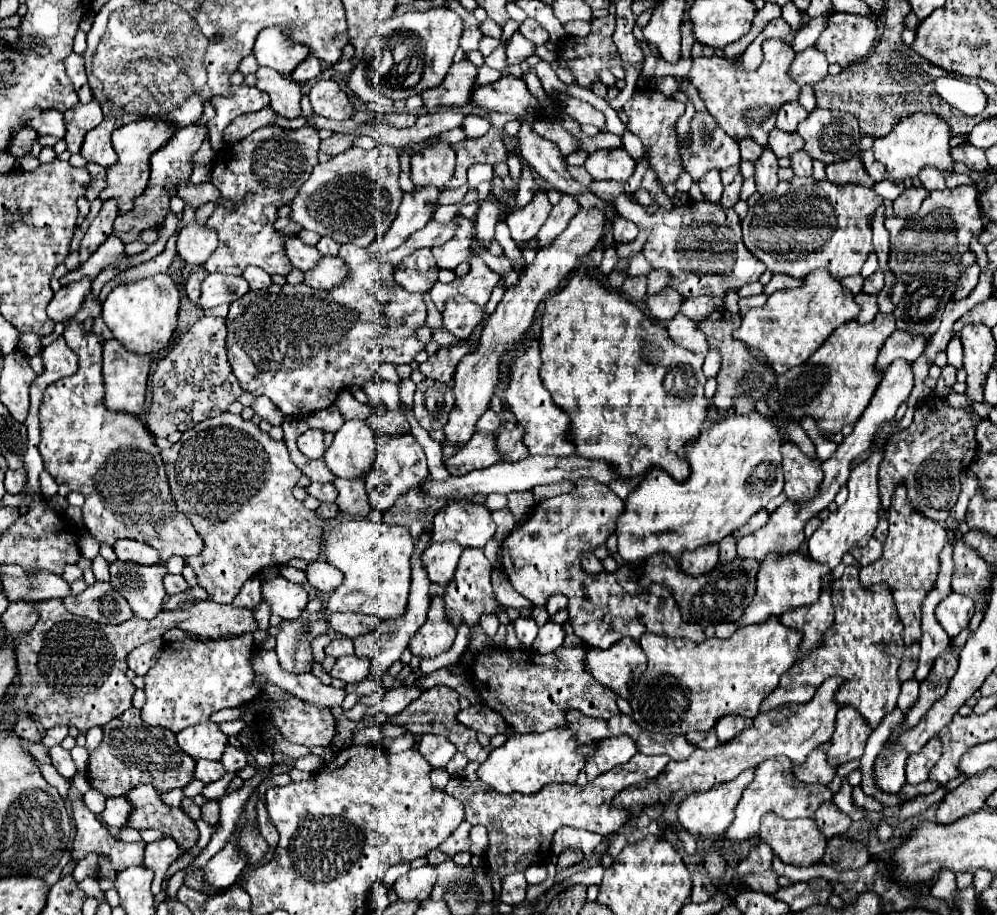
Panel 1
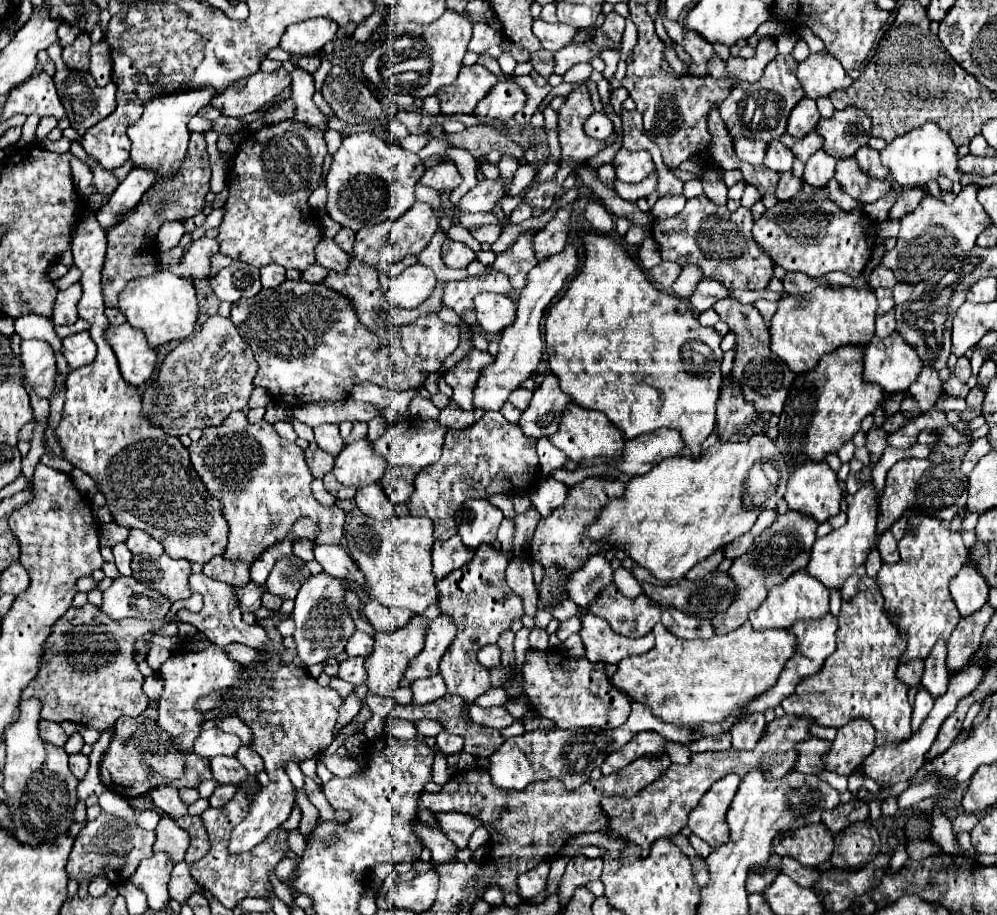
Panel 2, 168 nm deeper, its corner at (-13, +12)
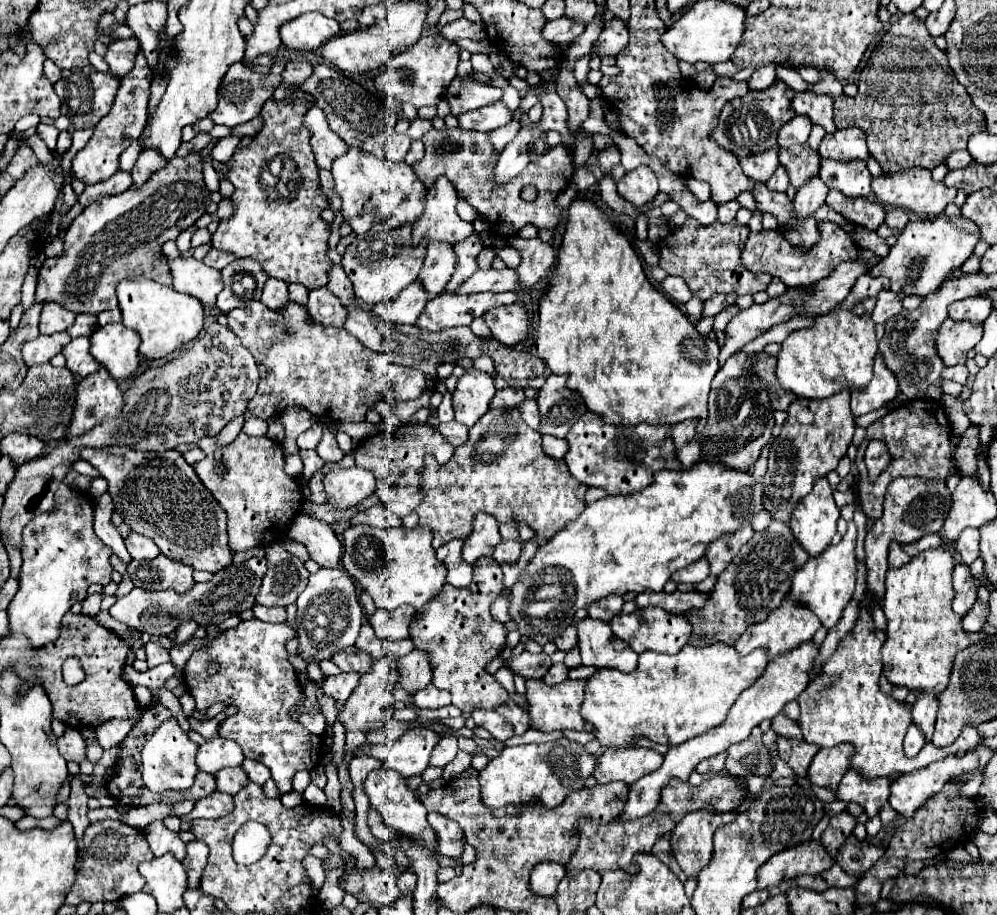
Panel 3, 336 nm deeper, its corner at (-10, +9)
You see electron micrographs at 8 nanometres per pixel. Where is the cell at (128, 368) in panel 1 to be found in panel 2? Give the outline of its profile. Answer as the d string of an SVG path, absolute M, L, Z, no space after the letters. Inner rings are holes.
M130 323L108 327L106 341L116 353L122 377L132 385L142 385L150 379L156 367L156 351L148 347L146 337L140 329L134 329Z

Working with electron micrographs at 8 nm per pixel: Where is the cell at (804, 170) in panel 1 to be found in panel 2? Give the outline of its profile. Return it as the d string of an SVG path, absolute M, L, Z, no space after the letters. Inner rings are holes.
M822 149L816 151L806 163L804 177L802 177L804 183L812 187L826 187L828 181L834 177L834 165L836 165L836 159L832 159Z

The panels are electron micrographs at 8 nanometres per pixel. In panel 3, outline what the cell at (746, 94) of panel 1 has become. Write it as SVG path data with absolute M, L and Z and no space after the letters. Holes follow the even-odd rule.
M777 80L767 90L753 90L743 98L729 100L721 110L719 128L713 130L713 140L721 148L731 150L733 154L739 154L739 156L749 156L749 154L757 154L761 150L775 148L779 128L795 116L791 110L793 94L795 92L785 82Z

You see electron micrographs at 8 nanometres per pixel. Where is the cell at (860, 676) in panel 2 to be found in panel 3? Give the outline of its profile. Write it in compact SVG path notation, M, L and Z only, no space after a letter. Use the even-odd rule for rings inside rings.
M863 606L851 632L847 632L847 636L839 640L837 650L827 658L821 672L797 698L801 710L797 722L801 726L803 738L817 746L851 742L855 746L851 766L861 770L861 774L865 774L867 778L889 776L893 772L907 774L959 750L967 752L969 748L973 748L973 742L981 740L977 726L965 726L953 746L937 748L930 742L914 758L905 756L903 738L911 724L911 710L903 702L885 694L879 686L879 678L883 674L881 646L885 638L887 634L875 628L869 610Z

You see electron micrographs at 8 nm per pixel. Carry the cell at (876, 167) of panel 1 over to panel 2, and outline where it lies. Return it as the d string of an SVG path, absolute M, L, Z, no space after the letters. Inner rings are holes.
M868 145L860 147L854 157L856 157L856 161L858 161L858 167L860 167L868 177L874 177L874 179L886 179L886 177L888 177L888 169L880 165L880 155L878 155L878 151L870 149Z

